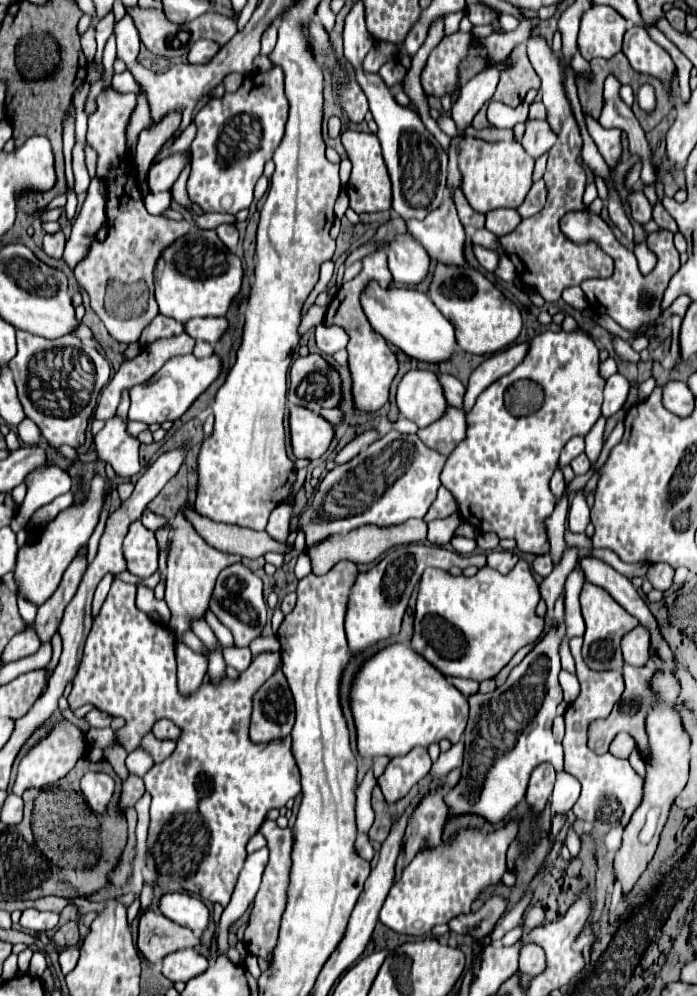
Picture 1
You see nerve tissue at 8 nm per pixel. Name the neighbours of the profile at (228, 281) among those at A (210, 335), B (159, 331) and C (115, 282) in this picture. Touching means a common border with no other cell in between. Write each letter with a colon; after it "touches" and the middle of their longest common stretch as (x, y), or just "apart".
A: touches (203, 317)
B: touches (170, 318)
C: touches (156, 263)

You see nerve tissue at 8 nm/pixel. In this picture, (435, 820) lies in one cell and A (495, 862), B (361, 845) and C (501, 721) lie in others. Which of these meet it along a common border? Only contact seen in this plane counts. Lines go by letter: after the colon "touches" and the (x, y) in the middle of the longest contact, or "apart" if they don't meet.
A: touches (417, 854)
B: apart
C: touches (446, 806)

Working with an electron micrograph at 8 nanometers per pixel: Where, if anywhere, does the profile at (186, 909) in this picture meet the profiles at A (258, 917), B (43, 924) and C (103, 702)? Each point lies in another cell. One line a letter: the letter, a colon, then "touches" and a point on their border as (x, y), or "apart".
A: apart
B: apart
C: touches (190, 893)

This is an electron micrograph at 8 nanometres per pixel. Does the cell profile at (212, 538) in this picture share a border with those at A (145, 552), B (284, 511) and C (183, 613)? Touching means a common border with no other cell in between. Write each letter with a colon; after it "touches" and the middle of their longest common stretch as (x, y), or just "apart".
A: apart
B: touches (272, 537)
C: touches (204, 538)

